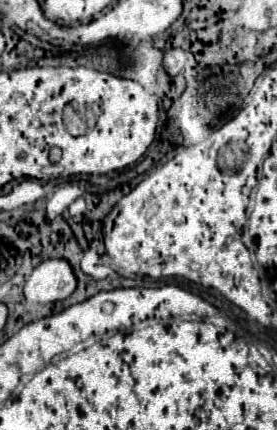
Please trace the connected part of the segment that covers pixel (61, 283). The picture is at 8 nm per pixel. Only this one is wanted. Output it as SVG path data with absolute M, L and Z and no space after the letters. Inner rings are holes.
M47 259L35 267L25 283L29 303L55 303L67 299L77 289L77 277L65 259Z

